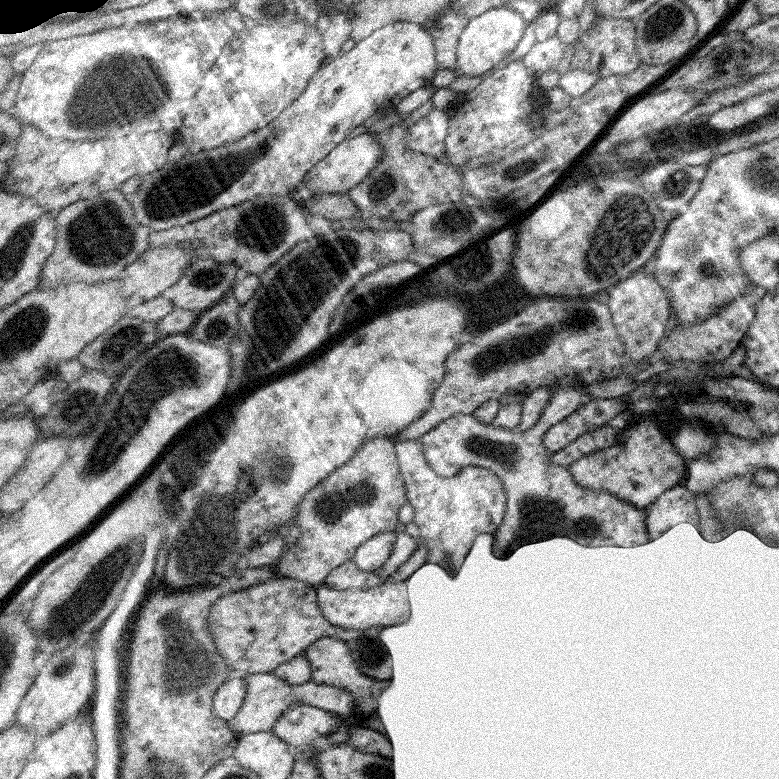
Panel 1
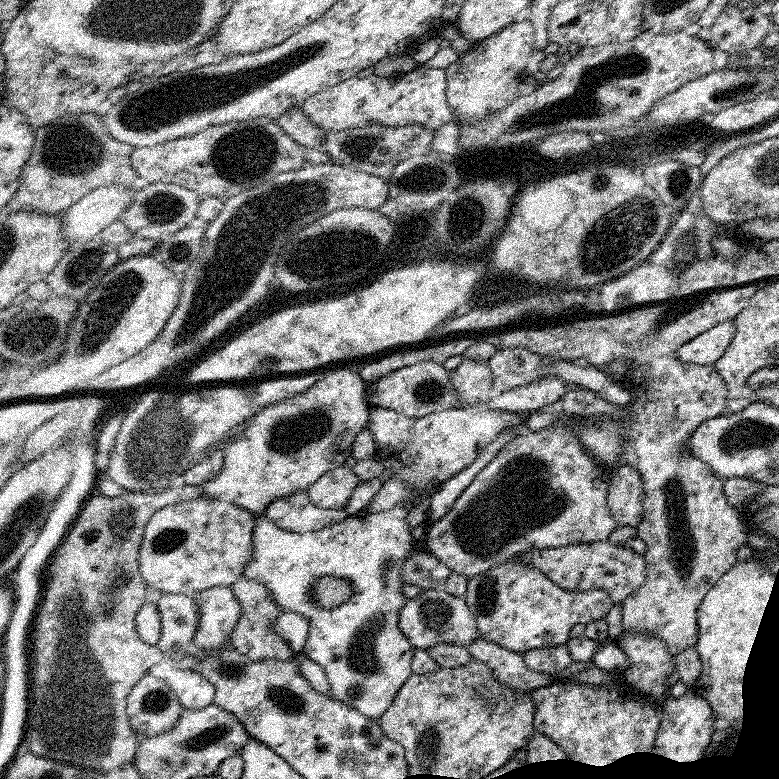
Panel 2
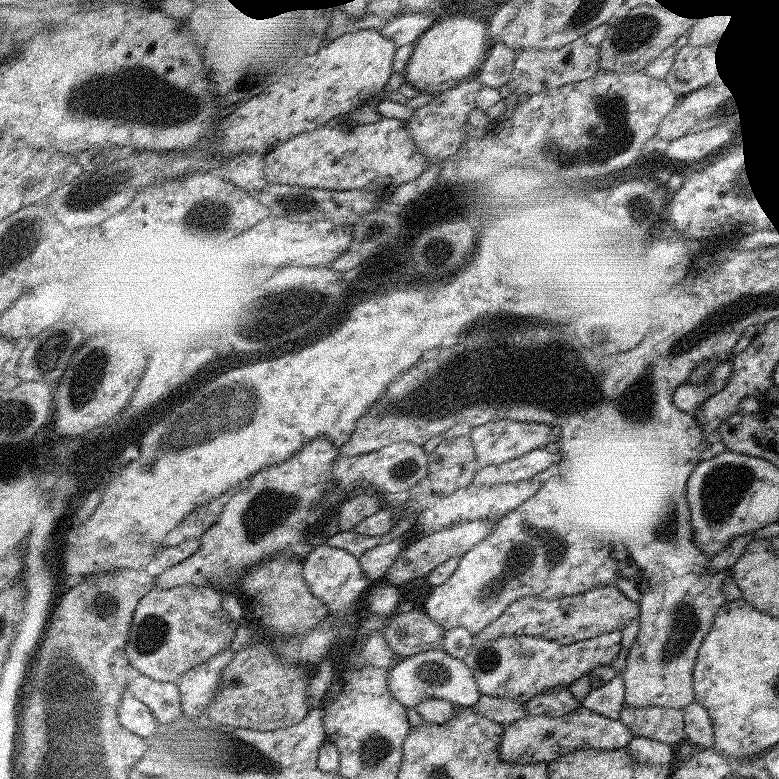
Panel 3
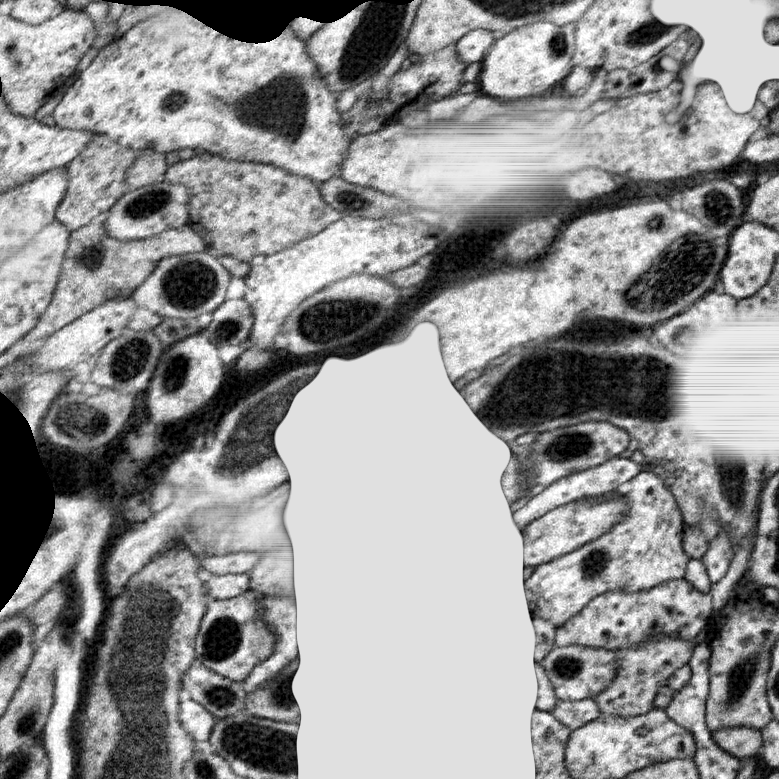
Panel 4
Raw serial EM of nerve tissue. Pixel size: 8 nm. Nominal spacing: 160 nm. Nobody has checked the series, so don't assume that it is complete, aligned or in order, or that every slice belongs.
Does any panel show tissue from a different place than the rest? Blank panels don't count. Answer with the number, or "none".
none

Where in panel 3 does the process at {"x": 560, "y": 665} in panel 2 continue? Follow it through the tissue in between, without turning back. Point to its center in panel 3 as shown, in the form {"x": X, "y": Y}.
{"x": 561, "y": 702}

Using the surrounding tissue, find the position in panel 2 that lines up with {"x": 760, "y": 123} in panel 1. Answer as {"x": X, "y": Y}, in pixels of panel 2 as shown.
{"x": 764, "y": 134}

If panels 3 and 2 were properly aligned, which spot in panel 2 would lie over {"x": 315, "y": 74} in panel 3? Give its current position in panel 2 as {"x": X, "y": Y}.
{"x": 364, "y": 12}

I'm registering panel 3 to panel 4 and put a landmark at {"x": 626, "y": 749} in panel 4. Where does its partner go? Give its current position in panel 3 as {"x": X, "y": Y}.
{"x": 553, "y": 739}

